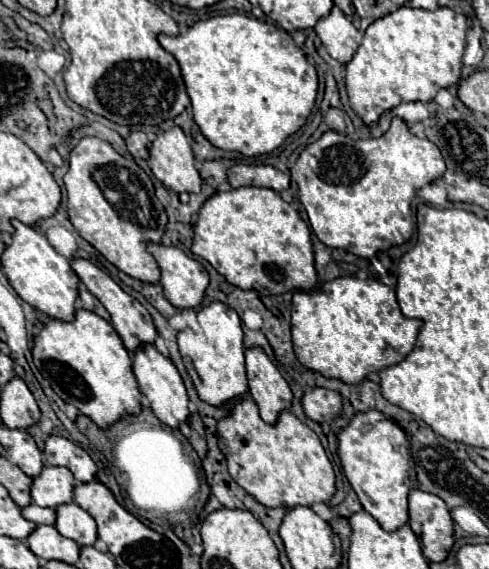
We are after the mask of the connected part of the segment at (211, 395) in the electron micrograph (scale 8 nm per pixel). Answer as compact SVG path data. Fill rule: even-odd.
M210 303L198 311L200 333L184 329L178 333L178 347L184 365L194 381L198 397L210 405L224 405L248 391L244 363L244 331L238 313L224 303Z

